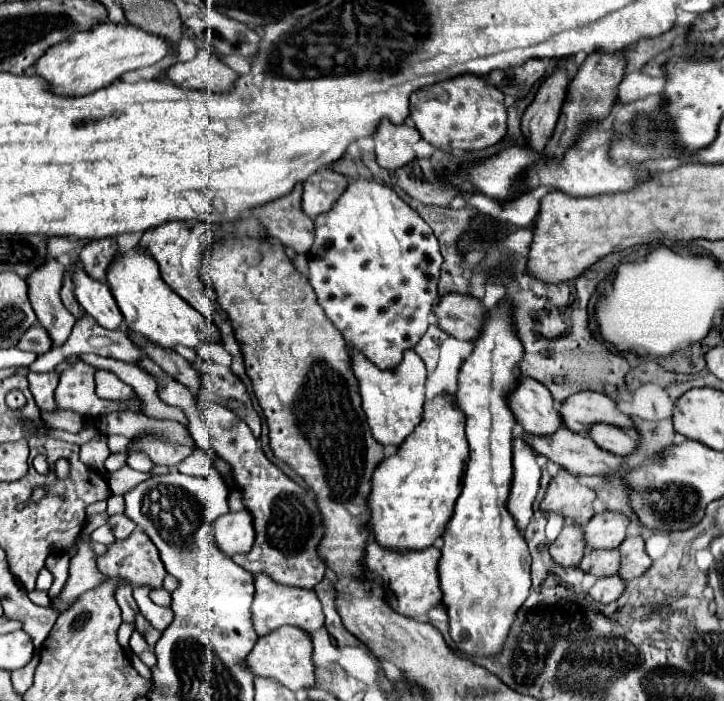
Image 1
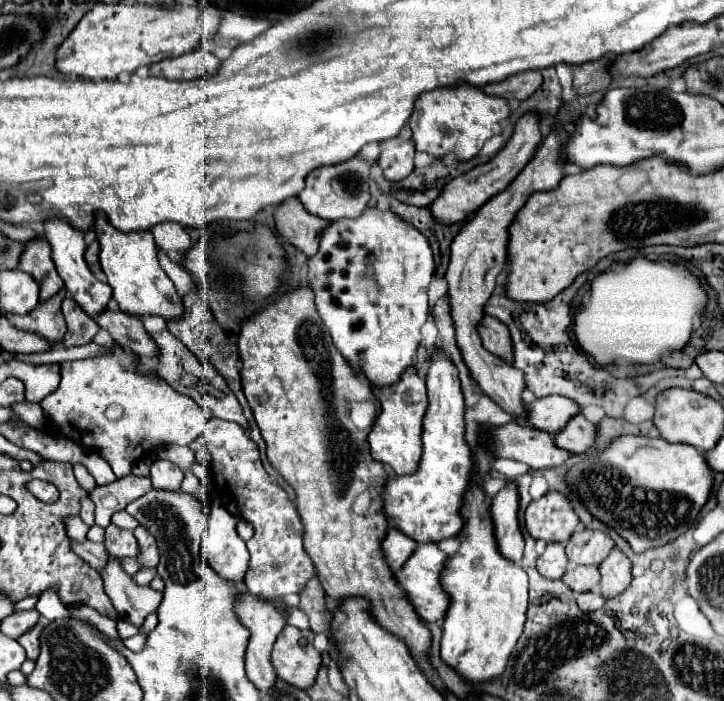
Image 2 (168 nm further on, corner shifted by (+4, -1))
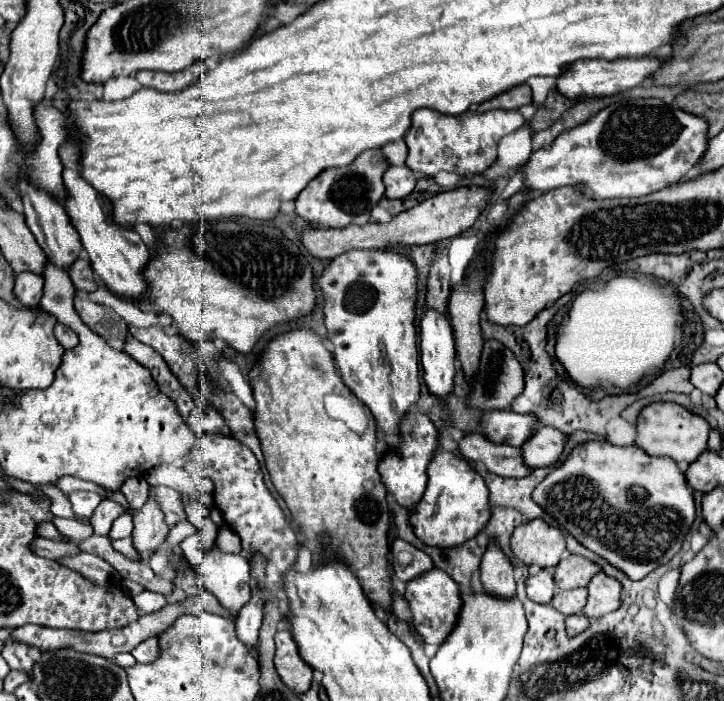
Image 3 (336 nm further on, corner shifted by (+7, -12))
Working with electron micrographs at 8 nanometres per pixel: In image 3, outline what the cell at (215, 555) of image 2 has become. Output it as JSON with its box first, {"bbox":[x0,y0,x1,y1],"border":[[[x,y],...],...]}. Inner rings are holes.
{"bbox":[198,546,250,612],"border":[[[212,546],[204,556],[198,572],[198,584],[210,590],[222,606],[238,612],[250,600],[250,564],[242,554],[226,554]]]}

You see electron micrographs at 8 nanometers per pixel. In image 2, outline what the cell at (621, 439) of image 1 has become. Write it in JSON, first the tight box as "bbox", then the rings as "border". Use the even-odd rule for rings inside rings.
{"bbox":[553,413,597,453],"border":[[[577,413],[559,433],[553,435],[553,441],[559,449],[569,453],[585,453],[595,443],[595,435],[597,427],[589,423],[581,413]]]}

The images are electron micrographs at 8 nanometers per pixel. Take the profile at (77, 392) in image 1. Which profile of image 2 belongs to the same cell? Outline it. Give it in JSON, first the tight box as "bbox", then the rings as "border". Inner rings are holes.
{"bbox":[39,343,209,479],"border":[[[117,343],[111,345],[109,353],[81,361],[65,361],[61,367],[59,387],[39,403],[53,429],[67,435],[67,439],[97,451],[119,479],[129,475],[133,463],[151,455],[159,445],[189,445],[203,433],[205,417],[209,417],[209,413],[203,411],[191,397],[175,391],[165,379],[139,375],[139,363],[141,361],[135,353],[121,349]]]}

